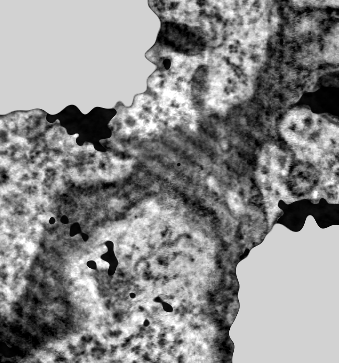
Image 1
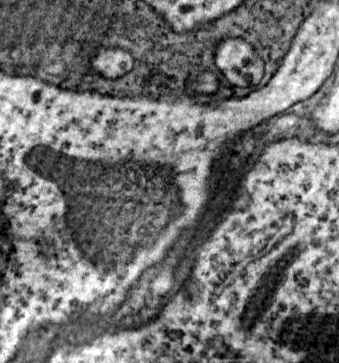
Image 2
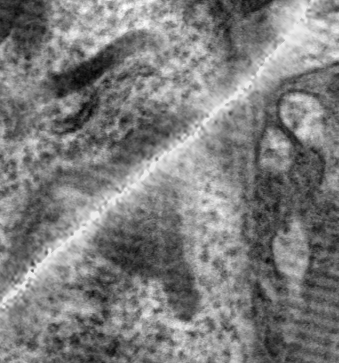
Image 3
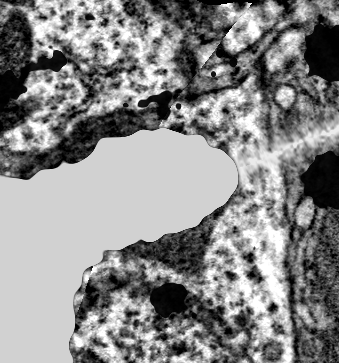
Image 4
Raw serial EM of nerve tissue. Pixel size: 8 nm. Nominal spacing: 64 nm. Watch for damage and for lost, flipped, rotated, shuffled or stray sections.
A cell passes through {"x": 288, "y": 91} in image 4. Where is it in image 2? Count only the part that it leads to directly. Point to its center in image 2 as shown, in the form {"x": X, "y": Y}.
{"x": 242, "y": 66}

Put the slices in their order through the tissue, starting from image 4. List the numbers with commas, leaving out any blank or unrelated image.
4, 2, 3, 1

